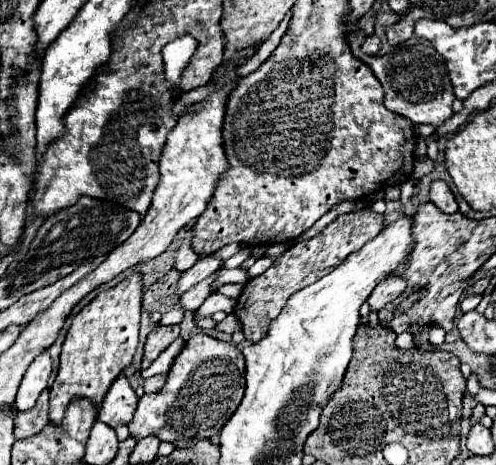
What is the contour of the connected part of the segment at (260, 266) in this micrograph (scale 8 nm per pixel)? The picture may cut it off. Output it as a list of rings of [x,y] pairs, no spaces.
[[[261,257],[261,259],[257,259],[253,266],[247,271],[247,275],[249,275],[249,279],[253,279],[253,277],[257,277],[257,275],[261,275],[261,273],[265,273],[271,265],[273,265],[273,257]]]

